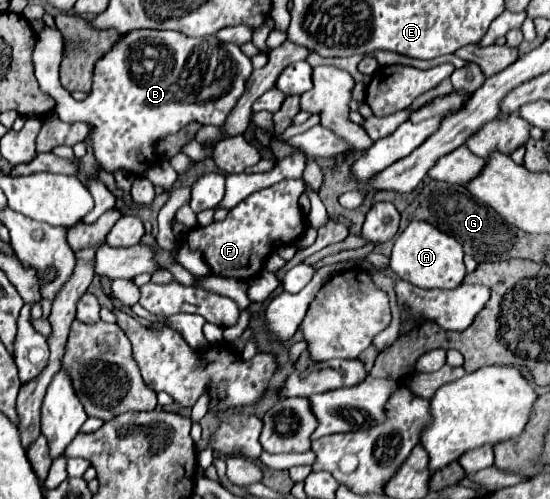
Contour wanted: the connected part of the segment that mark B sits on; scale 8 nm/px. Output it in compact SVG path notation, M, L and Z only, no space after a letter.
M46 26L38 34L38 42L32 52L36 80L40 88L56 100L56 114L62 122L72 124L84 120L94 126L90 134L94 156L108 172L128 170L132 174L144 174L158 160L154 154L154 142L168 134L176 134L192 120L200 124L222 126L230 110L236 106L236 100L244 94L246 80L252 74L250 58L242 54L236 44L220 42L216 36L188 38L182 32L172 30L134 30L122 36L122 40L95 64L92 94L84 102L78 102L58 82L58 68L64 56L64 48L64 36L58 28Z

